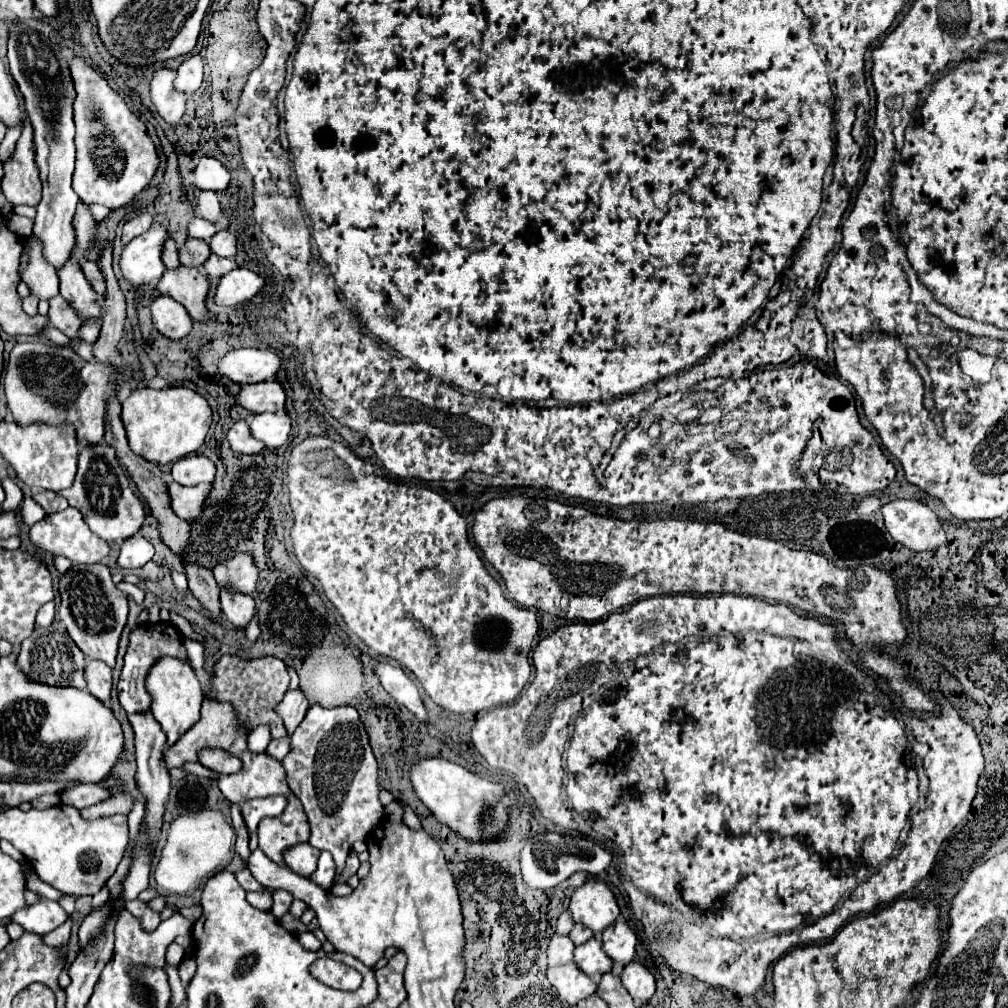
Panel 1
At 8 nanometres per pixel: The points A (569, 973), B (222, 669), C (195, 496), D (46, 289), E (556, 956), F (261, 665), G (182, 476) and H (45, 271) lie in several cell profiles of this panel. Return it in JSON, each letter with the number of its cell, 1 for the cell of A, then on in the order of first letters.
{"A":1,"B":2,"C":3,"D":4,"E":5,"F":2,"G":6,"H":4}

